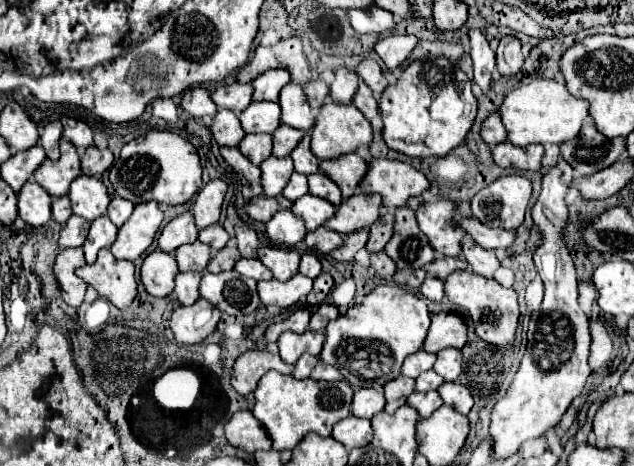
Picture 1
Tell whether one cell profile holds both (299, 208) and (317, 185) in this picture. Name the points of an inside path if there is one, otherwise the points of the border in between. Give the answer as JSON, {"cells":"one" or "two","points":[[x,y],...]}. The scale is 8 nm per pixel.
{"cells":"two","points":[[309,193],[313,194],[314,196],[319,196],[320,198],[323,198],[324,200],[331,202],[334,206],[337,207]]}

